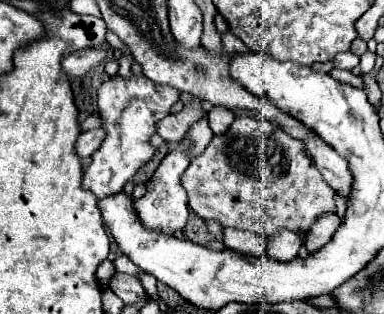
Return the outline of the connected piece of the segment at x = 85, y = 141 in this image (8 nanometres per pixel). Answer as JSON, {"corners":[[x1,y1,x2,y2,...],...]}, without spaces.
{"corners":[[101,128,97,130,89,130,89,132,83,132,79,138,77,138,77,144,75,144,75,152,81,160,89,158,99,146,101,146,101,140,103,140,105,132]]}

